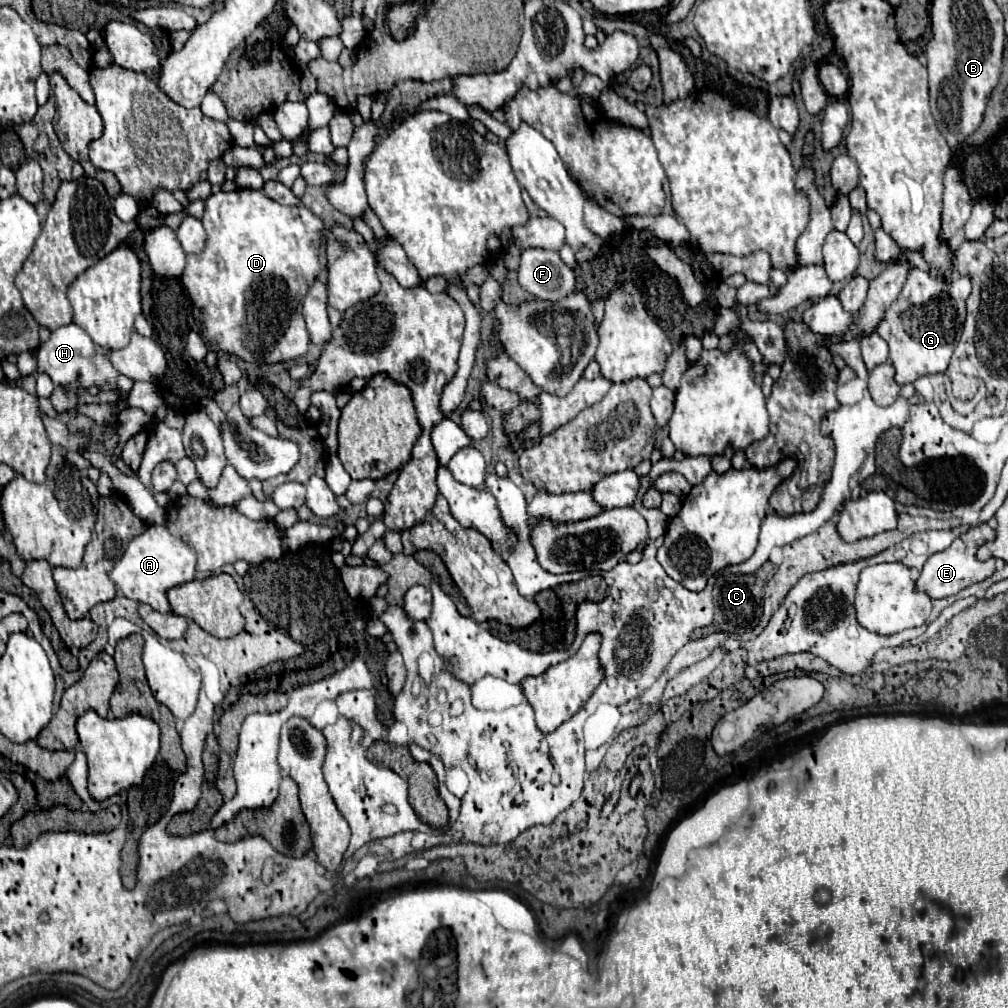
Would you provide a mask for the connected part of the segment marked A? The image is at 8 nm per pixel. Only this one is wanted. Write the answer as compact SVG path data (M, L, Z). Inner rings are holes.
M148 526L142 534L130 540L126 552L110 572L116 588L130 600L150 604L154 610L166 614L172 610L166 592L172 586L196 578L196 552L182 538L172 536L166 526Z

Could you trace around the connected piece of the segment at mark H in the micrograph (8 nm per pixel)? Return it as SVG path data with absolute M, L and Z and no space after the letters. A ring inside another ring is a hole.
M70 322L68 326L56 328L50 334L50 338L36 350L36 360L38 360L38 372L46 372L54 380L54 384L58 384L58 386L68 384L72 380L76 380L78 374L82 374L82 384L88 388L90 386L98 386L98 388L106 388L106 390L118 388L120 392L132 390L132 380L118 374L106 356L96 354L94 342L74 322Z

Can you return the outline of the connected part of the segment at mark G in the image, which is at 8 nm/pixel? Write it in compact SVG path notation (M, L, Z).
M914 268L902 288L898 300L886 310L876 332L890 346L890 362L896 368L896 382L910 384L924 374L944 372L950 356L960 340L966 318L966 298L970 294L970 280L956 276L950 280L936 280L924 270Z

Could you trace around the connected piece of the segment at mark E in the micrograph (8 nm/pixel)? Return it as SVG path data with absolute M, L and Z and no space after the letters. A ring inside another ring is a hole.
M980 524L976 528L970 528L968 532L964 532L960 538L956 538L946 550L942 552L936 552L932 554L922 572L920 572L920 578L916 580L916 590L920 592L926 592L932 600L936 598L946 598L946 596L954 596L958 594L962 588L970 586L970 584L976 584L976 582L982 582L984 578L992 576L994 574L994 562L996 560L986 560L986 562L980 562L976 560L976 550L980 544L984 544L986 540L994 540L994 530L988 526L988 524Z

